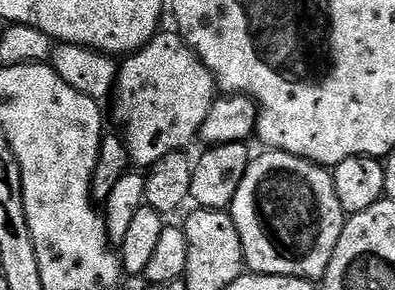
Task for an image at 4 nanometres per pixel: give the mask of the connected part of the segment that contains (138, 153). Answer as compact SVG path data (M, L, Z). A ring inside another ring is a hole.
M162 30L160 33L153 36L140 51L134 51L128 56L129 59L125 64L121 63L115 84L115 97L117 95L117 115L121 118L121 123L125 126L125 133L123 132L123 140L125 146L128 148L128 156L134 164L138 163L139 166L144 167L141 169L149 169L153 165L164 158L165 155L184 152L185 146L189 142L194 142L194 139L198 136L198 131L203 123L207 119L207 113L215 104L215 94L213 95L213 83L215 87L215 76L204 63L197 57L197 52L190 49L188 43L186 43L178 34L175 34L172 30Z

